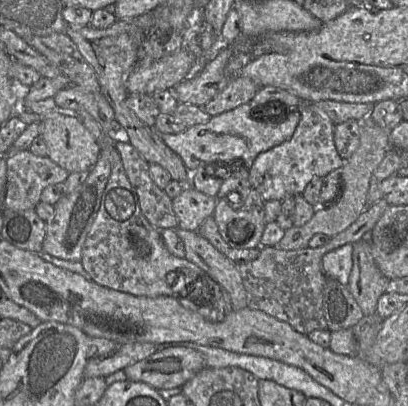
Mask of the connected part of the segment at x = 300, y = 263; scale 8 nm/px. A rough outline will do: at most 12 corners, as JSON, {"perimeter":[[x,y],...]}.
{"perimeter":[[369,205],[321,247],[262,246],[236,264],[247,307],[304,335],[327,329],[322,258],[368,237]]}

